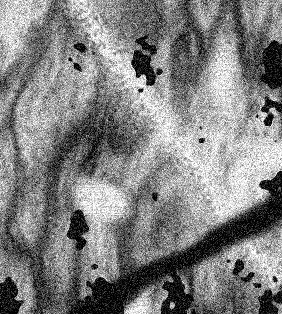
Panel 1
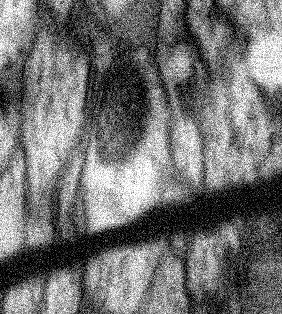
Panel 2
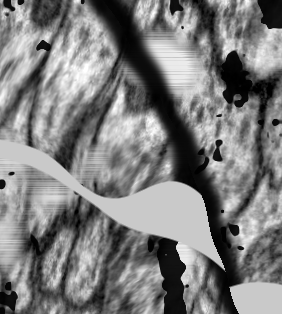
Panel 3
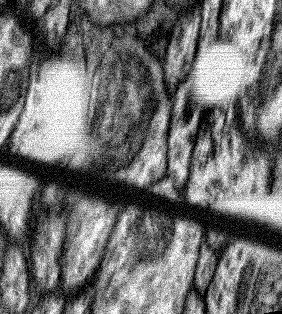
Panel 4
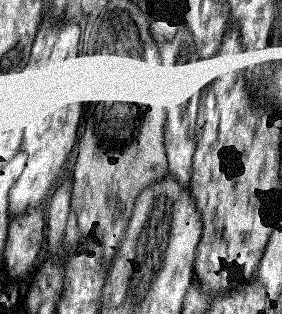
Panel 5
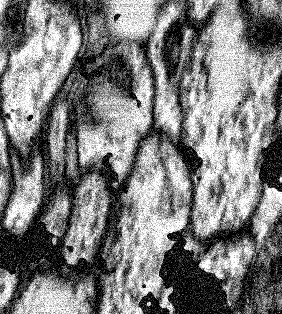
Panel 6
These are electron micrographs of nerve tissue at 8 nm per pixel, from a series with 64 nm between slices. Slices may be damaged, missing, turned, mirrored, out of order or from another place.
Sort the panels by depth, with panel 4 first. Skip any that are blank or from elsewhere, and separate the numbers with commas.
4, 5, 3, 2, 1, 6

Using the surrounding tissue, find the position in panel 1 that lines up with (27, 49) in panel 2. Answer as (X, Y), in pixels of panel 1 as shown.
(41, 51)

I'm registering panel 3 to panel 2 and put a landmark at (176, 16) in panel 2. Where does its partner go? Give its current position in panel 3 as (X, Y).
(151, 3)

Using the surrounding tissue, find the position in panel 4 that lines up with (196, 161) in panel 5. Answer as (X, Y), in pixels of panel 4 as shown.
(190, 160)

